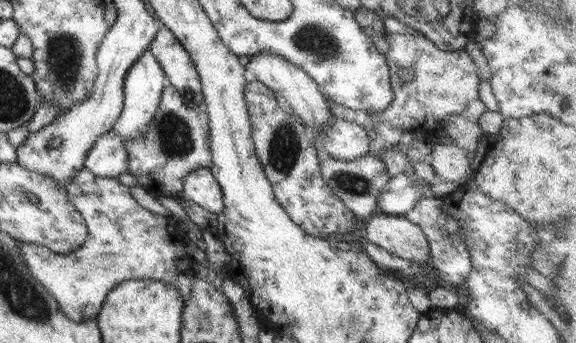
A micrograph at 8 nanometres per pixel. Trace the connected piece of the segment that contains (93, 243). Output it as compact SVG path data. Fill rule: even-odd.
M82 167L66 183L65 189L68 199L85 220L87 237L84 244L68 255L57 255L56 252L48 250L48 247L22 243L20 256L22 256L24 264L28 266L30 274L48 290L50 296L54 296L62 312L70 320L78 323L96 319L108 293L127 280L160 280L160 282L172 284L180 290L183 300L186 301L192 292L192 282L196 279L193 265L197 261L188 254L185 244L190 236L176 229L176 225L169 217L150 212L147 208L140 206L132 197L130 187L120 183L118 178L102 178L90 172L86 167Z

